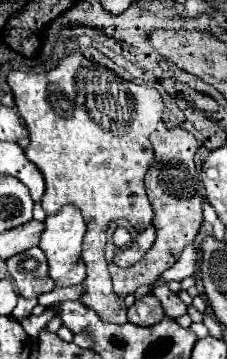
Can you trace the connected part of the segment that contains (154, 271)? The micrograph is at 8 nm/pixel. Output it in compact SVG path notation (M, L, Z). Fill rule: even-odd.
M161 128L151 134L151 144L155 150L155 160L153 160L149 172L145 174L145 190L147 190L147 196L149 196L149 202L151 202L153 214L155 214L153 216L155 242L137 264L129 266L129 268L119 268L113 264L113 258L119 252L119 248L113 244L113 236L107 236L105 256L107 256L109 272L113 278L113 290L121 298L125 298L127 294L133 294L139 286L153 284L167 268L171 268L179 260L183 248L193 242L193 238L199 232L201 220L203 220L201 182L197 178L197 170L195 170L195 162L193 162L199 144L193 138L193 134L189 134L183 128L171 128L171 130Z

